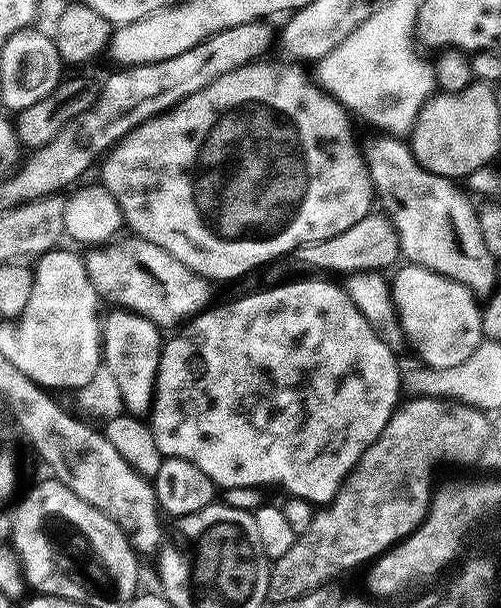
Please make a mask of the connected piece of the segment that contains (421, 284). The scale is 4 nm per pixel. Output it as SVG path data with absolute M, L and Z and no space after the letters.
M405 263L401 266L403 266L402 269L394 277L391 277L391 296L408 344L417 348L418 355L425 360L422 362L430 369L455 367L459 363L463 363L463 359L471 356L483 340L481 332L482 310L479 305L477 307L478 298L458 281L452 281L443 275L433 273L421 265Z

